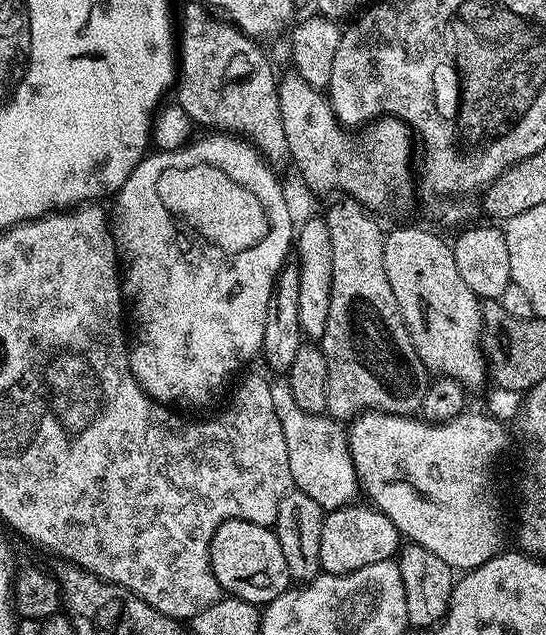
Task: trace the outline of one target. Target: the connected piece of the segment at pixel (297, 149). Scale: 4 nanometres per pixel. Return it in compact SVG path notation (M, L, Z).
M296 71L280 78L277 94L289 155L307 188L317 193L353 197L370 211L408 207L409 200L415 197L415 134L405 122L398 117L378 117L358 132L362 133L357 141L349 141L346 126L337 120L328 96L307 84Z

